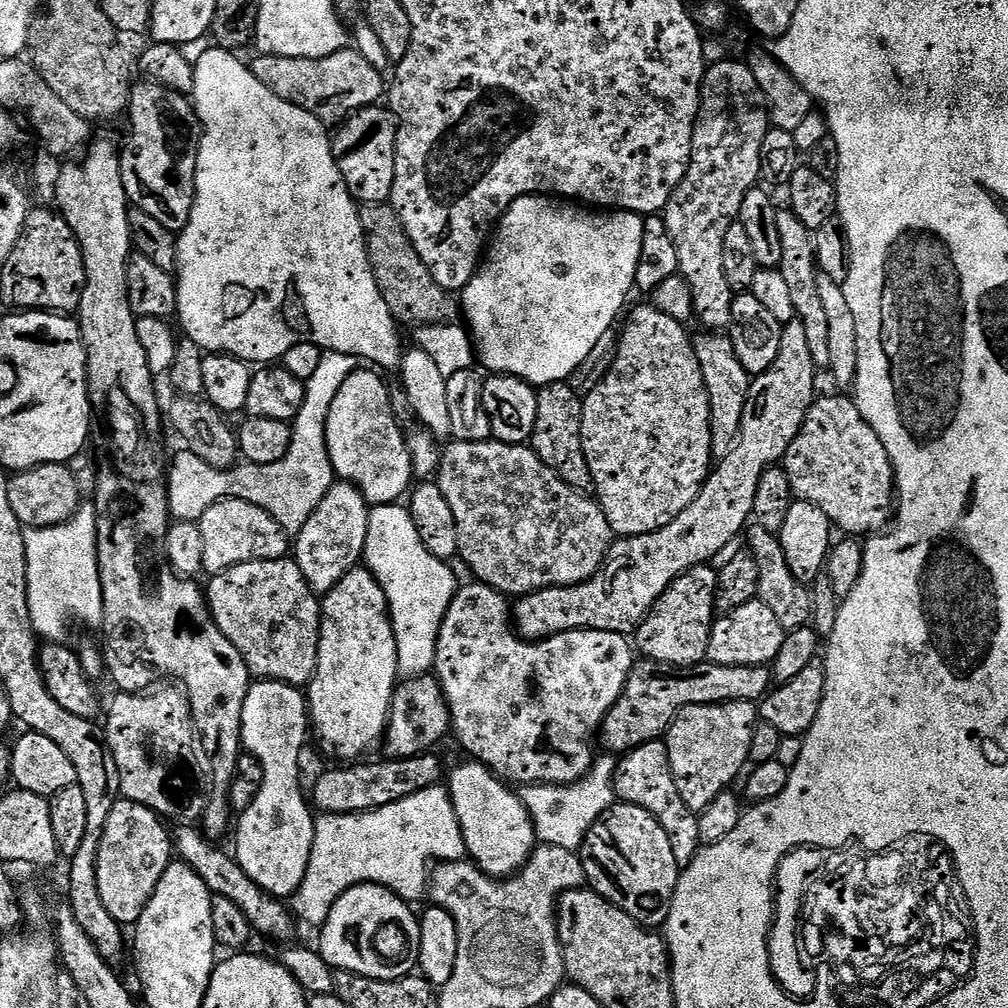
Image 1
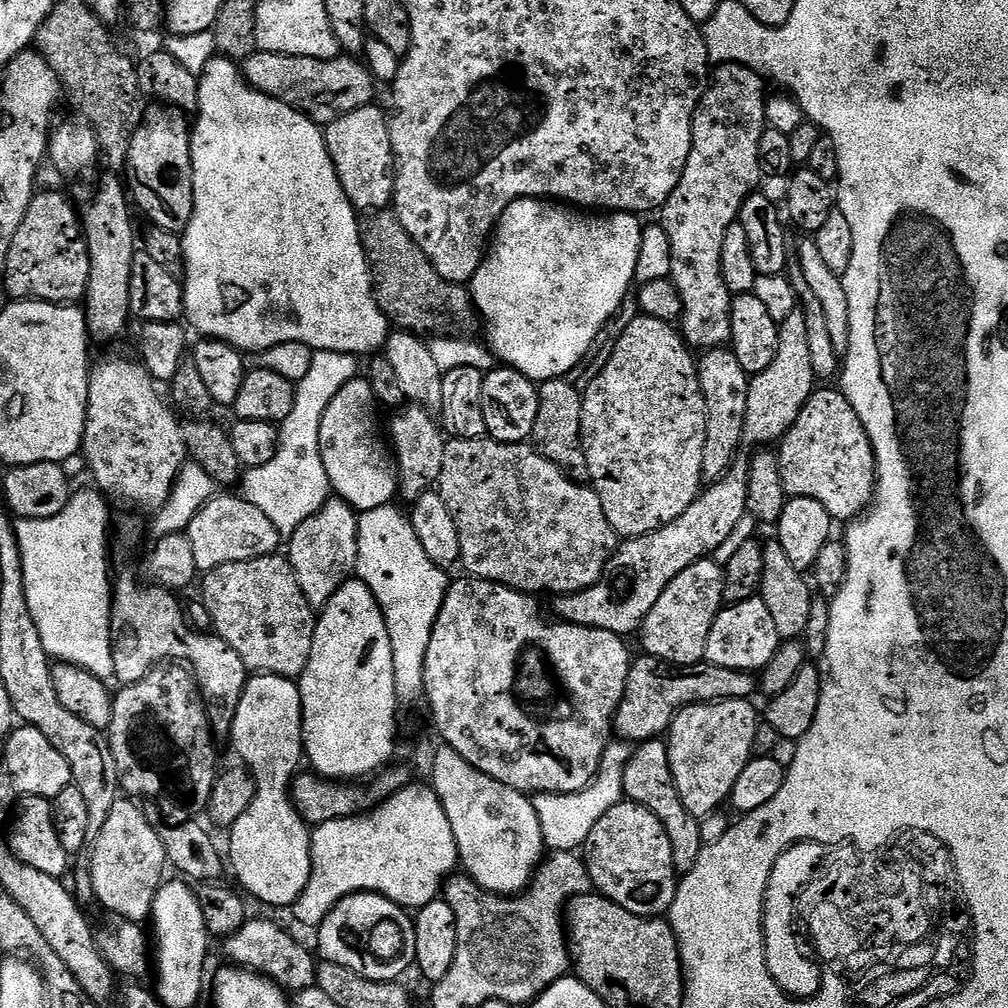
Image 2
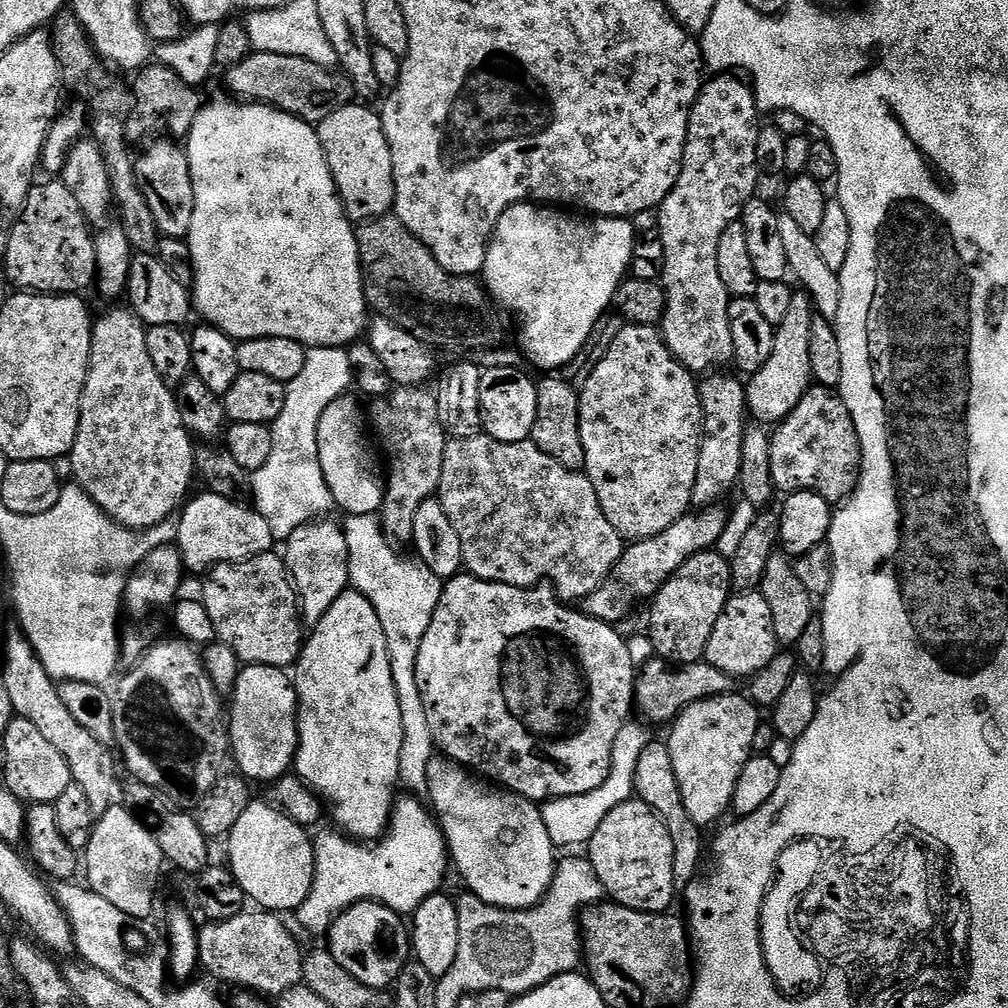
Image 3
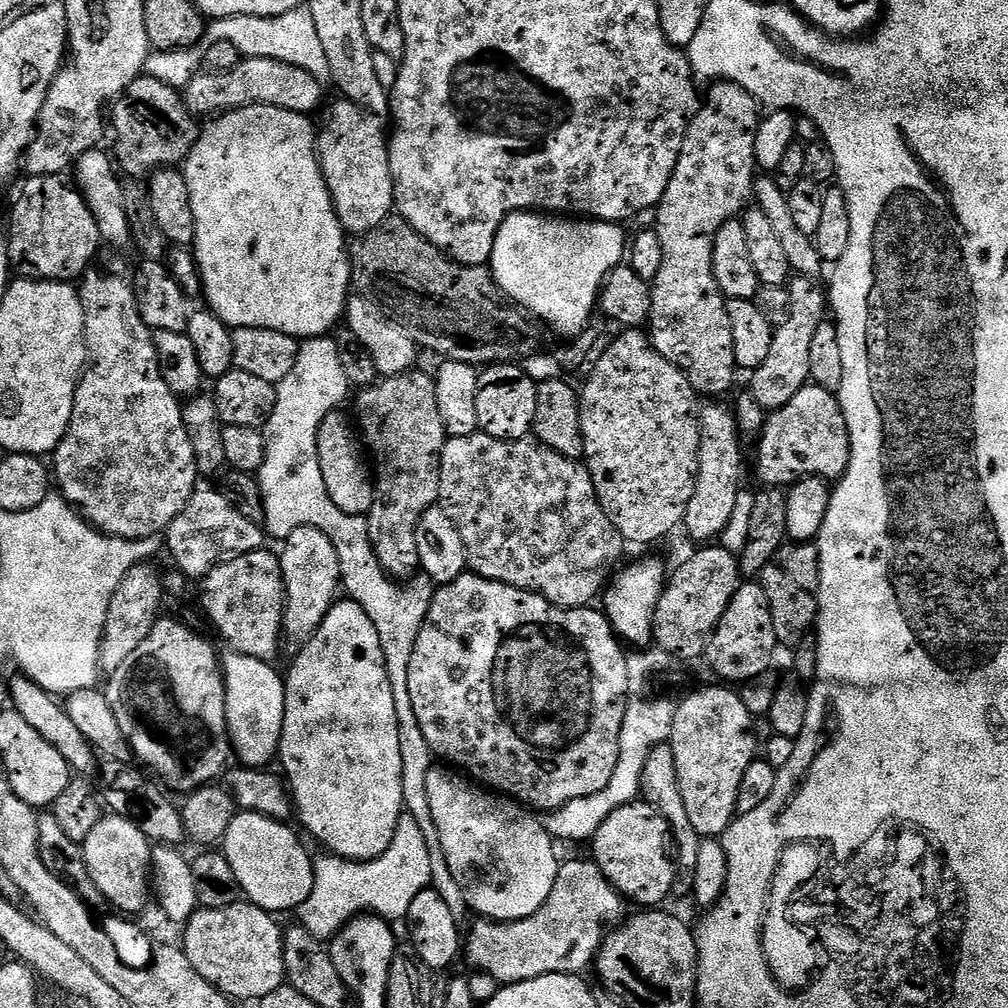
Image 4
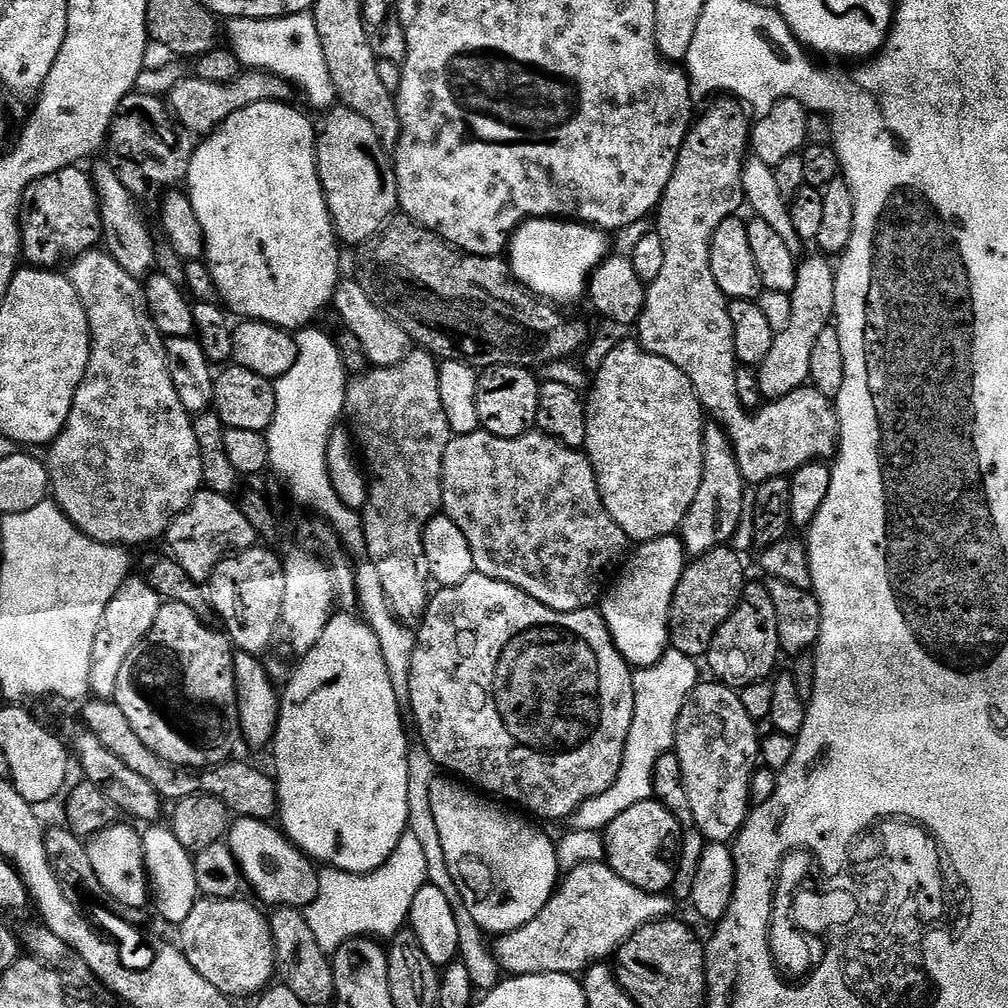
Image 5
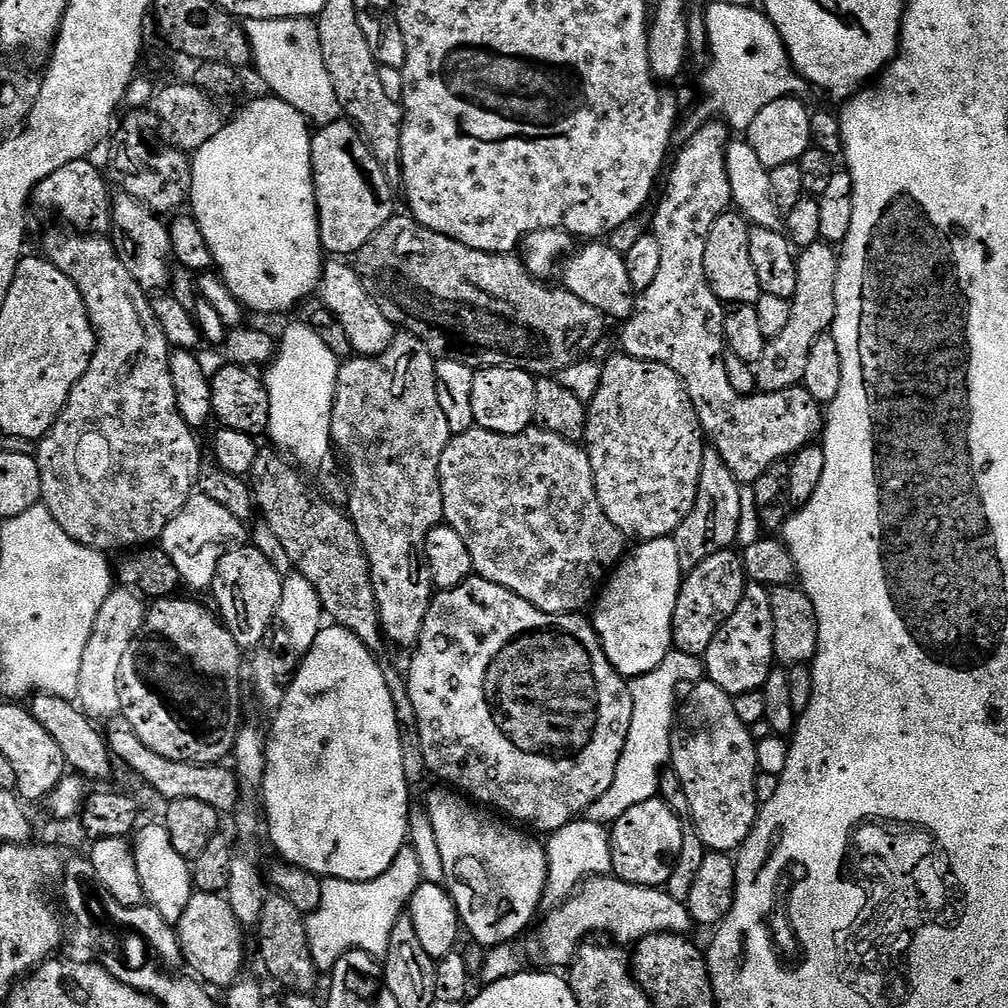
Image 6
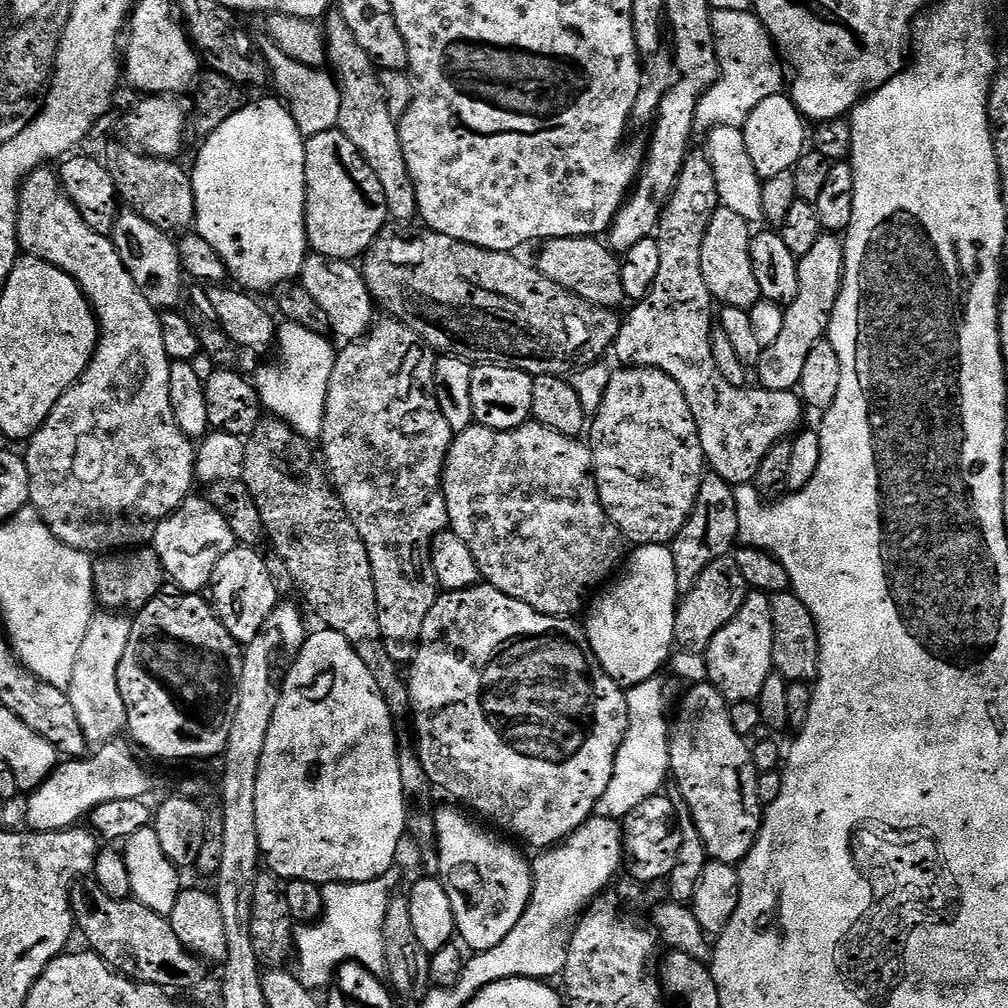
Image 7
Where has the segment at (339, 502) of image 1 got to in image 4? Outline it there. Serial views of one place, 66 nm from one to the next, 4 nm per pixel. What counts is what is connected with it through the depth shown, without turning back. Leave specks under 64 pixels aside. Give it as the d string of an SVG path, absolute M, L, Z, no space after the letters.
M293 527L281 548L279 557L285 588L284 636L287 643L289 640L299 650L317 632L337 599L342 582L340 559L330 538L312 527Z

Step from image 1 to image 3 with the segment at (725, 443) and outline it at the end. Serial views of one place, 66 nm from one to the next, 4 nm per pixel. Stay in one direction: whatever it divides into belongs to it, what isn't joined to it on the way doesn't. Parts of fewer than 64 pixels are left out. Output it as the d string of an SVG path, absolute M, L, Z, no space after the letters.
M708 374L699 381L700 405L704 415L704 426L700 437L700 449L698 450L698 478L694 478L693 505L697 509L710 508L721 503L720 500L728 491L737 487L736 479L742 470L742 438L744 430L750 423L748 410L748 393L743 383L739 384L732 376L716 376L720 374Z

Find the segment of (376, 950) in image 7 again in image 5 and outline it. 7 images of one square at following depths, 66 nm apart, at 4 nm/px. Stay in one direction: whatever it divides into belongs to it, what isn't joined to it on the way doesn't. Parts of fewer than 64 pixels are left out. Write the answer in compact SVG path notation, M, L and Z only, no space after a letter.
M405 832L394 854L373 872L343 872L325 867L319 873L318 896L303 909L310 934L326 953L333 954L348 940L360 937L391 938L405 927L418 890L428 883L426 857L418 838Z

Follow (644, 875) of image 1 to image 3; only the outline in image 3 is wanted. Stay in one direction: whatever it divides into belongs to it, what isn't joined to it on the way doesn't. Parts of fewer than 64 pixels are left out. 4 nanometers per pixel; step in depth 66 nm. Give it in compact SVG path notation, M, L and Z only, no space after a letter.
M633 798L622 802L622 806L614 806L614 810L602 818L602 826L594 830L594 838L588 840L586 859L594 866L594 874L598 874L605 893L615 903L639 912L667 913L671 909L668 907L672 904L672 895L678 892L674 882L674 842L664 821L646 802Z

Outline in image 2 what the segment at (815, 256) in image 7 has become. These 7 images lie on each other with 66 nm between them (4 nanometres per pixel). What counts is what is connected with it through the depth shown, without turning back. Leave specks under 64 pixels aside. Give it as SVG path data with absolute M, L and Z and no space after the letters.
M803 311L790 314L790 318L783 320L778 327L780 333L778 350L774 350L774 362L770 362L766 370L755 373L748 386L744 423L744 444L748 446L772 446L783 440L818 384L814 370L810 370L810 349Z

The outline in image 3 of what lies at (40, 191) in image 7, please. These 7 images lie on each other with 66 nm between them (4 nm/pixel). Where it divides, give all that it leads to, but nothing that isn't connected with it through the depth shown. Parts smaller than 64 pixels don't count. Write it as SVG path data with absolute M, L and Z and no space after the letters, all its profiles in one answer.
M120 306L109 307L112 308L109 312L104 312L101 316L97 315L92 325L92 349L88 359L86 382L80 399L78 434L74 438L74 446L70 453L70 461L72 460L71 479L79 484L82 491L88 494L111 520L121 524L124 528L139 530L150 526L158 526L158 522L171 520L181 511L182 505L190 496L188 487L192 484L192 476L194 480L197 475L196 458L198 452L197 449L192 449L194 437L188 433L186 426L182 426L182 418L178 415L178 406L173 389L168 388L166 382L162 382L162 378L158 378L158 370L154 370L154 362L150 359L150 350L146 350L146 326L135 316L131 308L127 306L116 307Z

